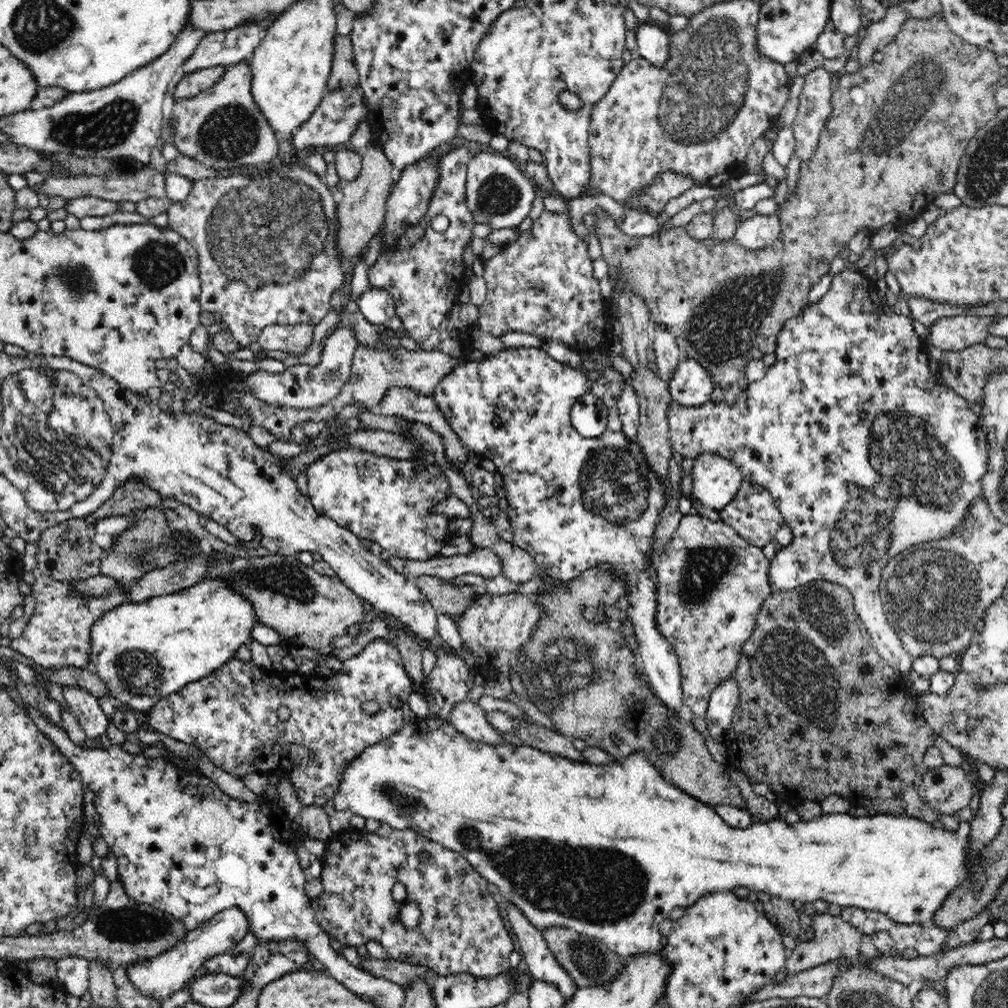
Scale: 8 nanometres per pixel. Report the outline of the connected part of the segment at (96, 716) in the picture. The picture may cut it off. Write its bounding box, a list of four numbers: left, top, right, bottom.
[62,686,110,741]

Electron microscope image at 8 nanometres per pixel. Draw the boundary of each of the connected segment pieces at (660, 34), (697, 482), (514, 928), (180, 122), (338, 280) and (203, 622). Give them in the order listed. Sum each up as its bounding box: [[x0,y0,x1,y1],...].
[[635,22,669,66],[692,454,743,510],[507,905,579,1001],[169,61,278,170],[166,164,346,349],[87,578,257,710]]

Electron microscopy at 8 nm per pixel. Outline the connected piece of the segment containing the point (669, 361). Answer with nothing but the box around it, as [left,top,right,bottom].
[651,323,682,384]

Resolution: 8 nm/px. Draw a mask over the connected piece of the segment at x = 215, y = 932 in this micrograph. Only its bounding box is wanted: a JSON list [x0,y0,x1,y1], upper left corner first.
[124,908,249,999]

